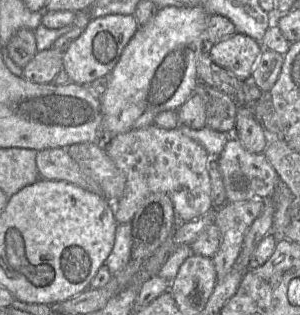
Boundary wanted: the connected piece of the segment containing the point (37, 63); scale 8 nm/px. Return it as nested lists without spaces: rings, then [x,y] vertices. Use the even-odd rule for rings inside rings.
[[[50,48],[39,51],[23,69],[23,77],[38,84],[53,83],[63,69],[63,53]]]

